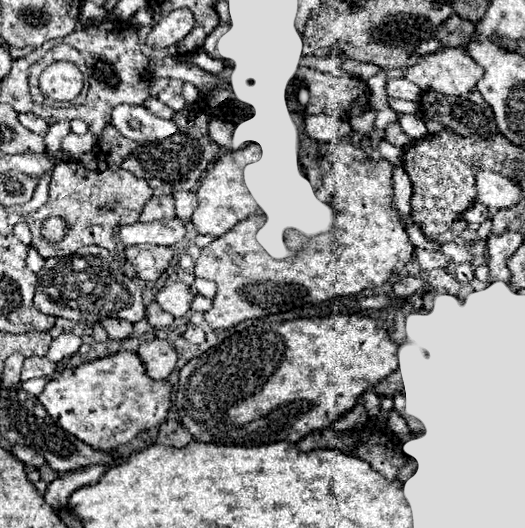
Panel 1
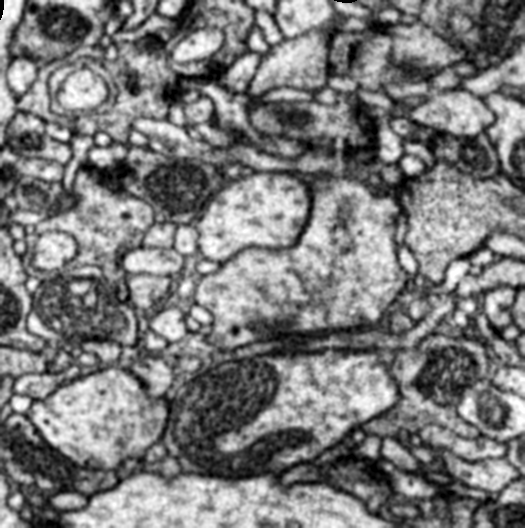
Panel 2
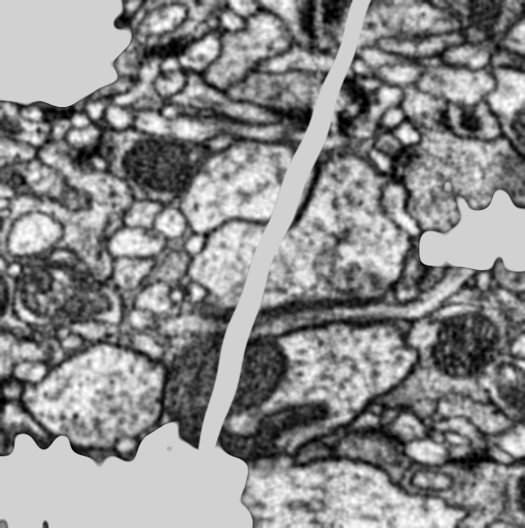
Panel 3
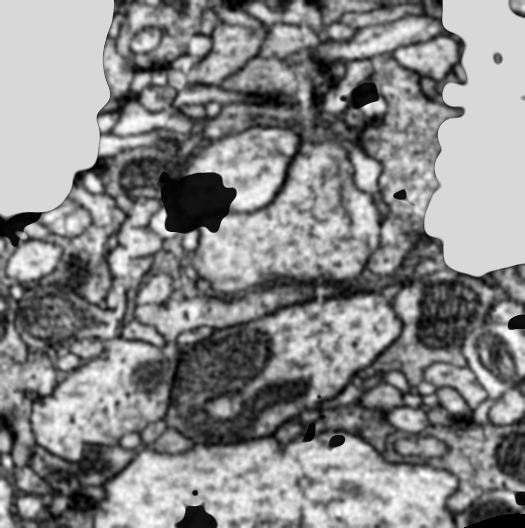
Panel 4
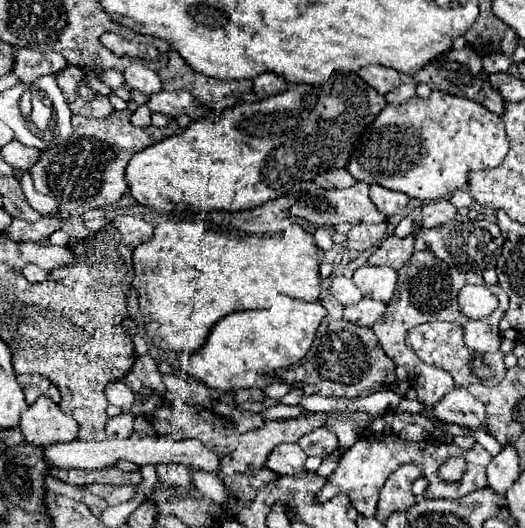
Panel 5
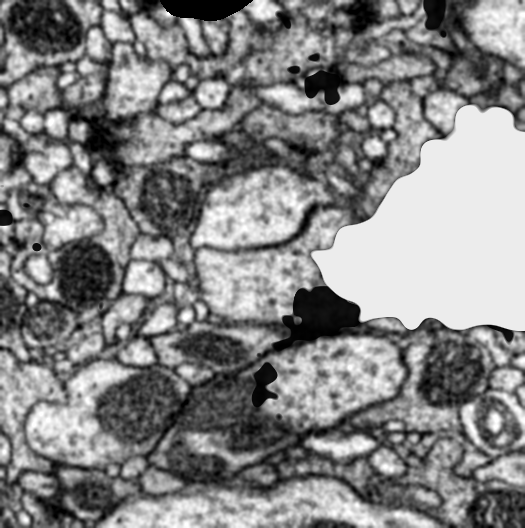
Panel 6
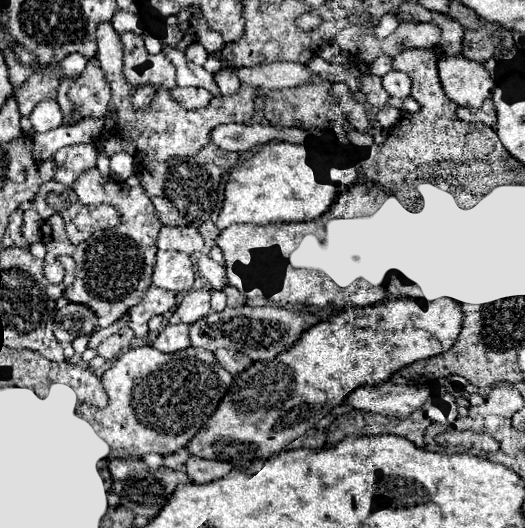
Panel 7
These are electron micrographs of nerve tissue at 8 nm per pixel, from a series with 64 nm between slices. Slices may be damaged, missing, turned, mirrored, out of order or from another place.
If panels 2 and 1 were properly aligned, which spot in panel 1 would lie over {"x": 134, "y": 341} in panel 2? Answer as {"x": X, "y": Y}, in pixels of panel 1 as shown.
{"x": 140, "y": 318}

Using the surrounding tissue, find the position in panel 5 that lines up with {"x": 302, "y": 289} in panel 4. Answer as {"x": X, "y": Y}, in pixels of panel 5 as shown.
{"x": 218, "y": 222}

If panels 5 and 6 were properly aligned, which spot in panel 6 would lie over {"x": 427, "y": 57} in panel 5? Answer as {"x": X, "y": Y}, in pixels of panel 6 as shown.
{"x": 114, "y": 503}

